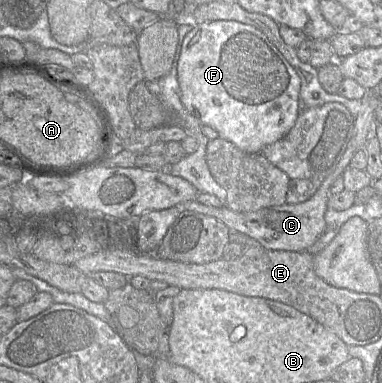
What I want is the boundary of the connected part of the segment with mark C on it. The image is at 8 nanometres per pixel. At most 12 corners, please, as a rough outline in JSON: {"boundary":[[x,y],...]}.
{"boundary":[[348,144],[316,193],[297,204],[237,212],[196,199],[175,206],[217,218],[270,250],[306,251],[326,229],[332,183]]}

